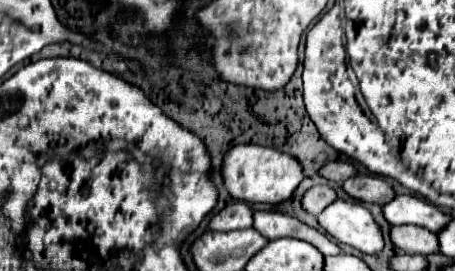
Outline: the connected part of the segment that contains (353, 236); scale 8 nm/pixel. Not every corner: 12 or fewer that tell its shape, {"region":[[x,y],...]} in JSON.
{"region":[[336,199],[318,223],[340,243],[376,255],[380,225],[360,203]]}

